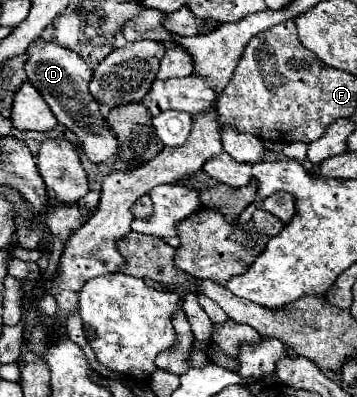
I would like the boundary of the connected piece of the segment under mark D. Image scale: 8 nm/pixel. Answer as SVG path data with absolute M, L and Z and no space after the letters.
M45 42L43 46L37 44L27 50L25 72L27 72L27 80L41 92L41 96L49 104L51 112L59 120L59 124L67 126L69 130L73 130L79 136L79 140L83 142L85 154L91 162L101 164L115 156L117 140L115 140L111 128L107 126L107 122L101 118L99 104L89 94L87 86L89 86L93 72L79 54L75 54L69 48L59 46L55 42Z

